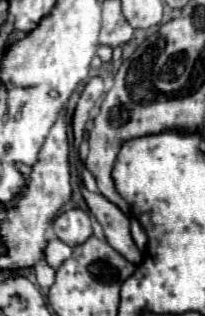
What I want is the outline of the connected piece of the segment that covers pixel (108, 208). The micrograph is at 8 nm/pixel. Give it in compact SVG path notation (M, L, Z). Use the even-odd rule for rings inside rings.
M81 187L80 192L86 200L88 210L100 222L108 244L114 250L118 250L122 256L126 256L126 260L130 260L132 264L140 264L142 252L136 248L136 244L130 236L130 220L120 212L120 208L116 204L106 200L102 194L94 194L85 187Z

